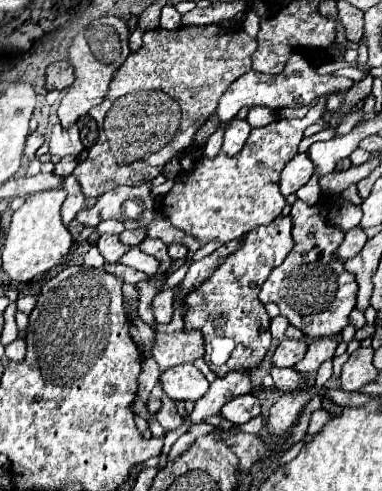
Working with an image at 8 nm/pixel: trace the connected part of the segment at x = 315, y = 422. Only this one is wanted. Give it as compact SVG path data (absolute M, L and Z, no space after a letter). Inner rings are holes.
M325 408L315 410L315 412L311 414L311 422L309 422L309 430L307 430L307 434L309 434L309 436L317 434L317 432L327 424L327 420L331 420L331 412L327 412Z

